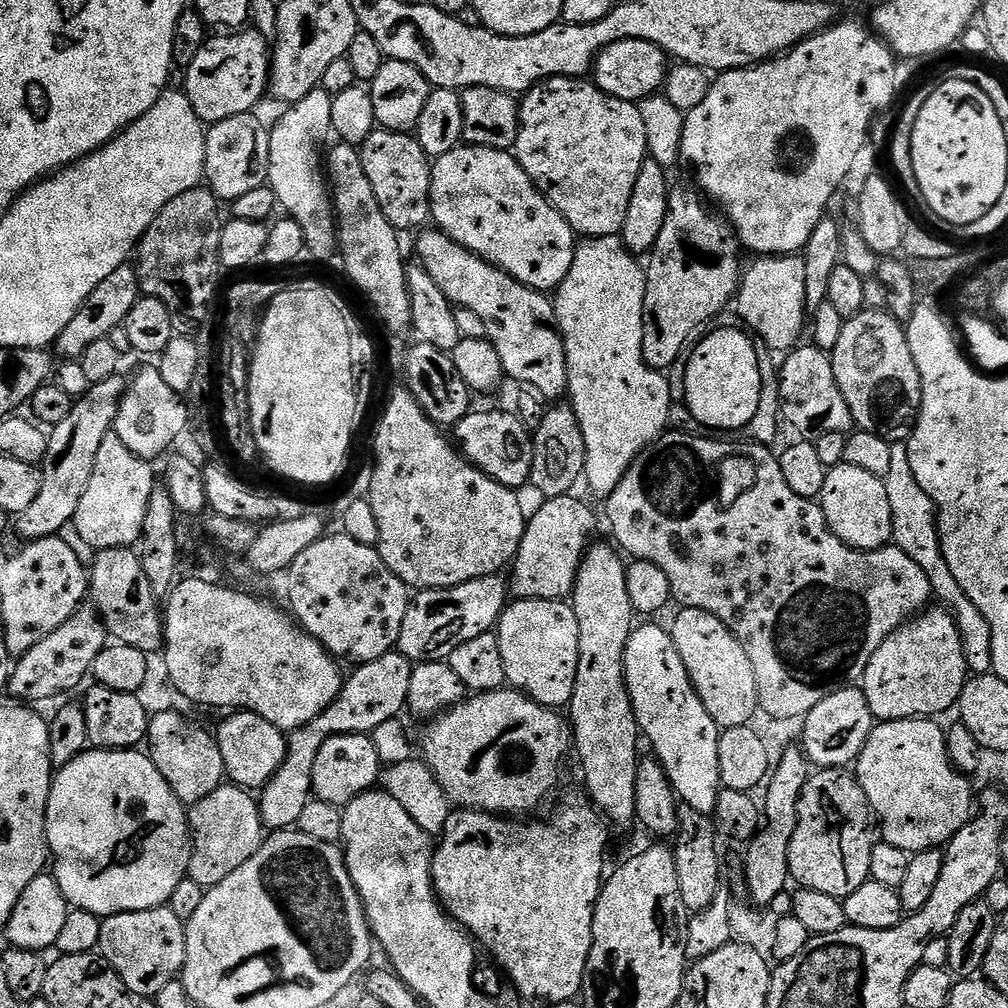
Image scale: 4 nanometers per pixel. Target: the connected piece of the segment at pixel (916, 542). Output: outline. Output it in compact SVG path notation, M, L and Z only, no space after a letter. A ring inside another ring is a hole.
M893 443L890 450L890 474L884 476L883 482L890 500L890 511L893 514L891 543L918 563L918 566L925 571L926 578L930 579L935 599L946 605L952 612L963 640L969 671L975 675L989 675L992 669L992 635L989 623L986 622L986 618L983 618L974 602L971 602L969 595L962 590L962 586L958 584L958 580L946 563L936 525L936 507L930 494L926 494L926 490L918 486L918 478L914 478L914 470L910 470L907 443Z

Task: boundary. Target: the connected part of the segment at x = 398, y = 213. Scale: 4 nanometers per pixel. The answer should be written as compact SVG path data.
M378 126L359 149L362 170L366 170L366 179L374 190L374 198L378 198L382 214L386 214L386 222L400 234L423 229L427 225L424 223L432 220L433 161L422 150L415 135Z

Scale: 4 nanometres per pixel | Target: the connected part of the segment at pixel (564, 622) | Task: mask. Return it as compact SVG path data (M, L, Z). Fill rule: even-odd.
M513 599L500 615L495 634L502 646L506 681L511 687L553 710L564 710L571 705L580 653L578 618L571 603L562 600Z

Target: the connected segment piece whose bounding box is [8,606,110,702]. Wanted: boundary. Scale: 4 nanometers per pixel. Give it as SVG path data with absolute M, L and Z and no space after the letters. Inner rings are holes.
M82 606L66 622L62 622L62 626L58 626L58 630L54 630L54 634L42 638L38 642L38 646L34 646L34 650L30 650L25 656L21 656L15 661L12 677L8 683L8 692L16 695L20 699L17 701L20 702L48 700L51 696L60 696L63 692L78 687L84 679L86 681L89 679L94 666L94 658L98 658L98 654L102 654L102 650L108 647L109 643L110 637L105 617L97 612L95 607Z

